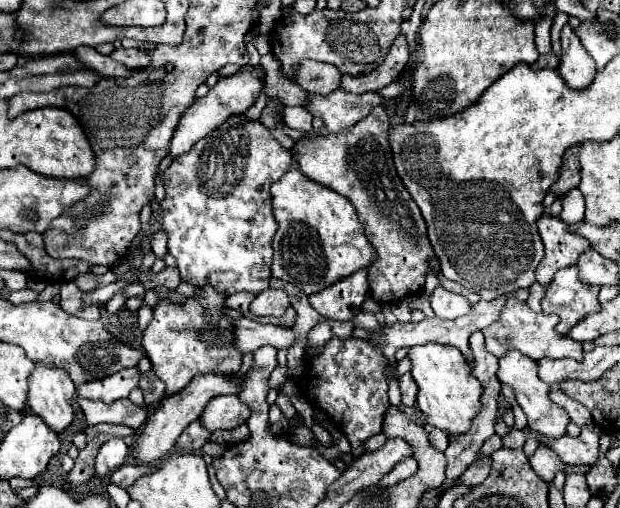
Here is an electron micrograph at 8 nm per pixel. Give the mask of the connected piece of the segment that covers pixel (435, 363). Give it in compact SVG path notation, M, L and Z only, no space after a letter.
M427 343L427 347L411 347L407 357L413 361L411 373L419 385L417 405L429 417L429 425L445 431L449 437L465 435L471 429L473 417L481 411L483 387L473 377L463 353L451 345Z

